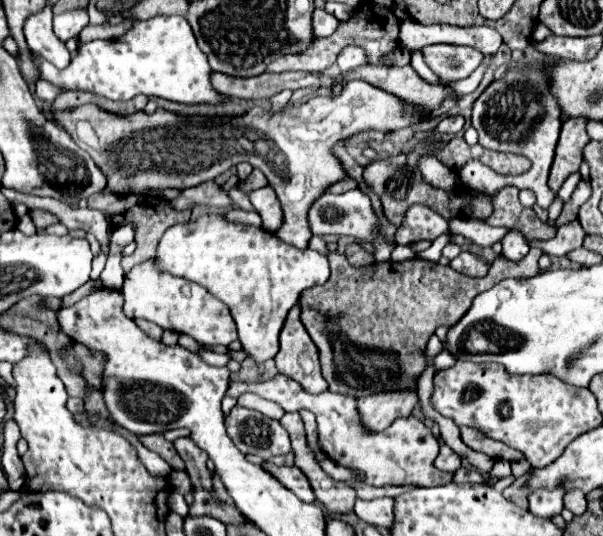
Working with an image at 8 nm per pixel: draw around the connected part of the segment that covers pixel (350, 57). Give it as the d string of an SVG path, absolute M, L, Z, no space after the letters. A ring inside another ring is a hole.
M348 45L342 50L340 58L338 58L338 66L342 74L350 72L352 68L361 66L366 62L366 55L362 52L362 48L357 45Z

